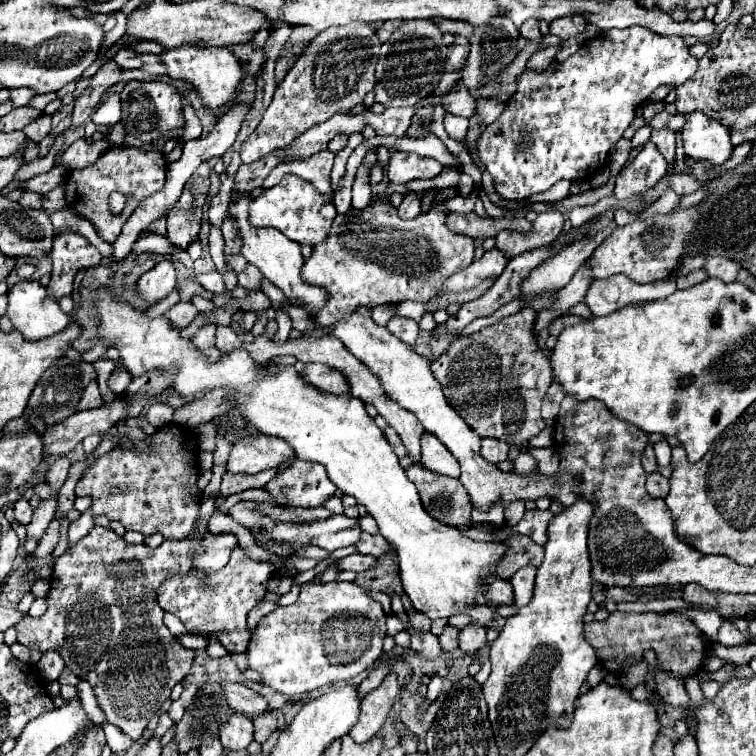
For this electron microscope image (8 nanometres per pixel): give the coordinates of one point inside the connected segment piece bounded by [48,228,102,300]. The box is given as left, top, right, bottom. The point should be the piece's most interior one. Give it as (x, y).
(71, 251)

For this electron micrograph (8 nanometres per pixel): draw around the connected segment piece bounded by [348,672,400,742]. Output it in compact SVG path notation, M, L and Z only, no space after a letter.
M394 672L386 674L384 682L368 692L362 702L360 702L360 718L356 726L348 732L354 742L368 742L370 738L376 736L376 732L382 728L384 720L388 718L388 712L392 704L396 702L396 696L400 692L398 678Z

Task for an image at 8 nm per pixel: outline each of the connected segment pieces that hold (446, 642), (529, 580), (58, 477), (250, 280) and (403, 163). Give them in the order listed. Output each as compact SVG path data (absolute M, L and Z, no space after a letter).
M444 626L444 632L440 636L440 646L444 652L452 652L458 648L458 628Z
M524 566L510 580L512 586L514 586L514 596L516 596L514 604L516 606L526 606L530 602L532 590L534 590L534 578L536 578L536 568L534 566Z
M60 456L60 458L56 458L56 460L50 464L50 468L48 468L48 472L46 472L46 482L50 484L50 490L52 490L54 496L60 492L64 480L66 480L66 476L68 476L68 470L70 470L70 460L68 460L66 456Z
M248 264L248 268L246 268L242 274L238 274L238 282L240 282L240 286L244 286L246 290L262 290L262 288L260 288L260 284L262 284L262 274L260 274L260 270L258 270L256 266L252 266L252 264Z
M394 152L388 162L388 182L406 184L416 178L436 178L442 172L442 164L432 158L422 158L418 154Z

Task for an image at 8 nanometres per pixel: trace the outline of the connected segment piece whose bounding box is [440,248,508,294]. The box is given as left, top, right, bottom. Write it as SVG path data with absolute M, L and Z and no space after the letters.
M492 248L492 250L484 252L484 256L480 260L474 260L468 268L464 268L458 274L454 274L452 278L448 278L448 282L444 282L444 286L440 288L440 294L470 290L470 288L478 286L480 282L484 282L486 278L498 278L504 272L506 264L508 264L508 258L498 248Z

